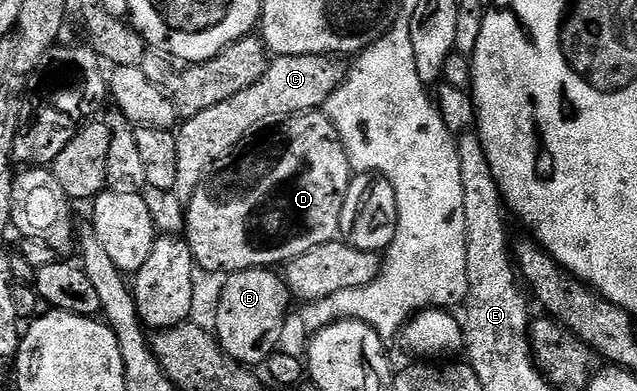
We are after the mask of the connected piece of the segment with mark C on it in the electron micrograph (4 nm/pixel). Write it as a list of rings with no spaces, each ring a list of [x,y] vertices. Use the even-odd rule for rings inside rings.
[[[279,55],[271,58],[270,64],[266,66],[264,77],[260,77],[260,81],[236,93],[234,97],[229,97],[228,100],[221,101],[218,105],[187,118],[176,131],[176,185],[173,192],[181,200],[189,201],[206,176],[259,130],[258,123],[266,123],[269,119],[285,121],[291,115],[303,115],[306,111],[325,108],[332,93],[336,93],[336,89],[340,89],[340,85],[346,80],[348,67],[346,63],[345,65],[342,63],[345,62],[333,55]]]

